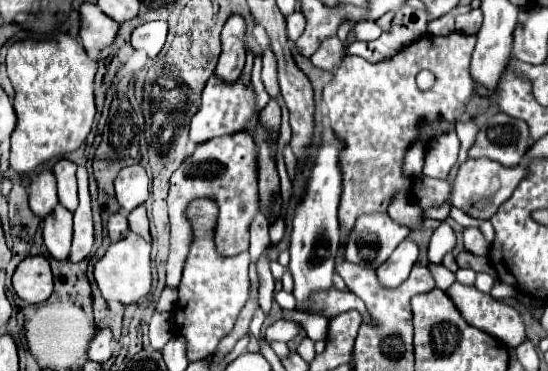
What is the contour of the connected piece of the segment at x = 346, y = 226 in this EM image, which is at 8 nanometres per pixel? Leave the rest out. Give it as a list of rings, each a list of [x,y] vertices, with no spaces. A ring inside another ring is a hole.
[[[451,32],[447,36],[425,34],[413,44],[405,46],[393,58],[387,58],[375,64],[365,58],[349,56],[349,54],[343,58],[333,80],[323,90],[323,100],[329,108],[331,130],[335,132],[335,136],[339,136],[339,140],[343,140],[343,152],[339,154],[339,170],[343,172],[343,200],[339,202],[341,244],[349,238],[349,232],[355,226],[355,220],[363,212],[387,212],[397,192],[411,194],[413,178],[403,176],[403,156],[407,154],[409,146],[417,140],[421,122],[433,122],[437,118],[443,118],[455,124],[455,122],[479,120],[487,114],[499,112],[499,106],[497,106],[499,90],[489,92],[487,88],[471,80],[469,66],[471,66],[473,48],[475,48],[475,36]],[[421,70],[431,70],[437,76],[435,86],[427,92],[421,92],[415,84],[415,76]]]

